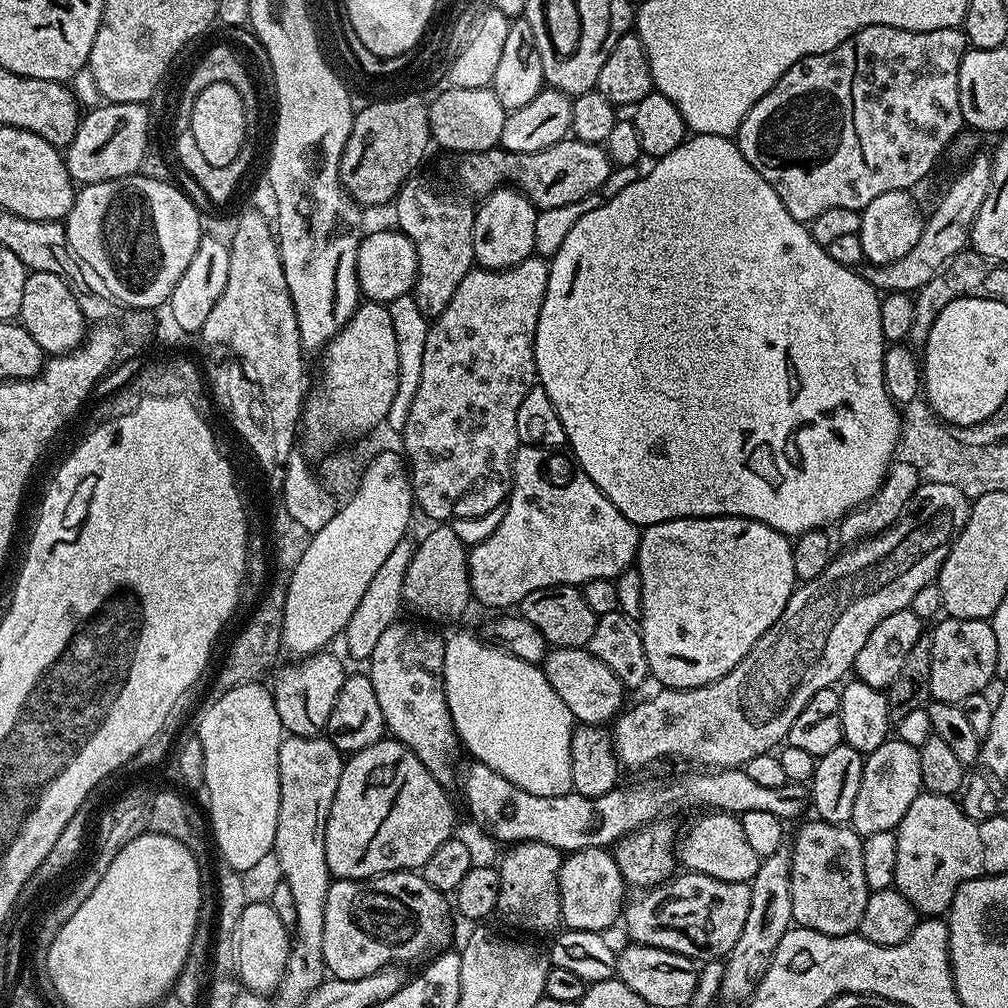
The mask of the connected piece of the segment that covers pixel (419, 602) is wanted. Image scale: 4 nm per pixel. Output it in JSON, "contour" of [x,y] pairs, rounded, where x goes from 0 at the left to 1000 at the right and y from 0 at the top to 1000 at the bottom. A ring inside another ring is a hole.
{"contour":[[[435,520],[410,547],[400,577],[400,596],[431,615],[454,612],[468,595],[465,581],[464,546],[447,521]]]}

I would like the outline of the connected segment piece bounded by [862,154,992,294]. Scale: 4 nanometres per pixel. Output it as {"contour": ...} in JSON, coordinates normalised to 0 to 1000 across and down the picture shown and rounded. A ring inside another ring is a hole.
{"contour":[[[968,153],[959,160],[956,169],[945,179],[944,184],[937,190],[933,203],[925,215],[917,218],[917,227],[911,242],[898,255],[891,256],[882,262],[870,262],[856,267],[859,280],[866,282],[874,291],[899,290],[908,292],[950,251],[961,245],[964,236],[966,216],[970,216],[970,208],[974,208],[974,200],[978,200],[978,192],[982,190],[984,176],[984,156]]]}

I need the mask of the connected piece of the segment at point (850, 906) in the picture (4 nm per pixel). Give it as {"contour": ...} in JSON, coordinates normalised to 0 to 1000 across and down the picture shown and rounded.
{"contour":[[[813,812],[799,813],[790,825],[790,834],[785,834],[786,874],[786,911],[795,921],[812,923],[824,929],[844,929],[852,922],[855,915],[855,903],[859,903],[861,880],[859,862],[855,860],[856,832],[841,817],[824,817]]]}

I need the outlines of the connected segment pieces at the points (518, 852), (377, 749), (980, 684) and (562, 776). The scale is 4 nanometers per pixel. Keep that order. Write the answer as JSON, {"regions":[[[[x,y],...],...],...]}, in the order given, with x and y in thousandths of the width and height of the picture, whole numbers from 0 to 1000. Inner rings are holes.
{"regions":[[[[529,833],[509,837],[501,845],[504,846],[497,851],[496,857],[494,856],[494,909],[520,925],[551,926],[558,917],[554,879],[558,847],[550,839],[542,839],[542,835]]],[[[382,732],[363,740],[363,744],[348,747],[342,753],[339,772],[335,772],[335,788],[331,788],[331,800],[327,800],[327,812],[323,815],[323,859],[334,873],[365,873],[368,869],[381,869],[385,865],[404,865],[420,862],[423,851],[438,839],[438,835],[449,832],[452,821],[452,802],[444,791],[445,783],[433,775],[431,768],[419,760],[419,756],[398,736],[392,732]]],[[[940,611],[934,614],[929,621],[923,627],[925,644],[921,680],[925,686],[924,693],[953,699],[964,688],[976,687],[984,671],[989,670],[990,636],[987,635],[986,625],[979,615]]],[[[456,627],[453,631],[445,630],[440,640],[440,688],[455,737],[464,741],[469,755],[494,764],[498,772],[510,776],[510,780],[518,780],[526,788],[557,790],[567,785],[565,740],[569,715],[562,696],[542,677],[539,662],[510,653],[510,649],[487,637],[479,639],[464,627]]]]}

